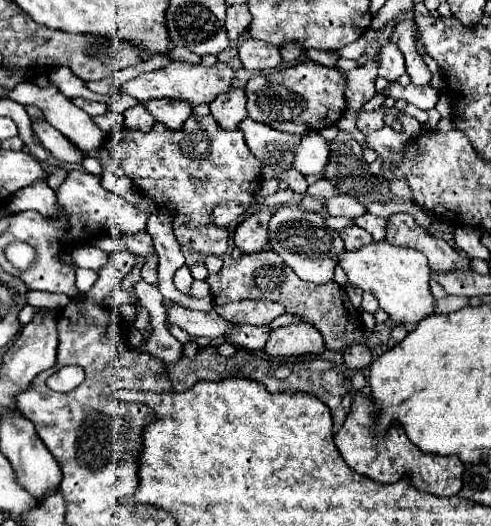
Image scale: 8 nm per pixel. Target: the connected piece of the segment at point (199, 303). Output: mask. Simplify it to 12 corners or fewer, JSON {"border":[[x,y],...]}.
{"border":[[163,212],[149,218],[149,236],[159,254],[159,292],[185,308],[205,310],[203,298],[183,296],[173,274],[185,264]]}

